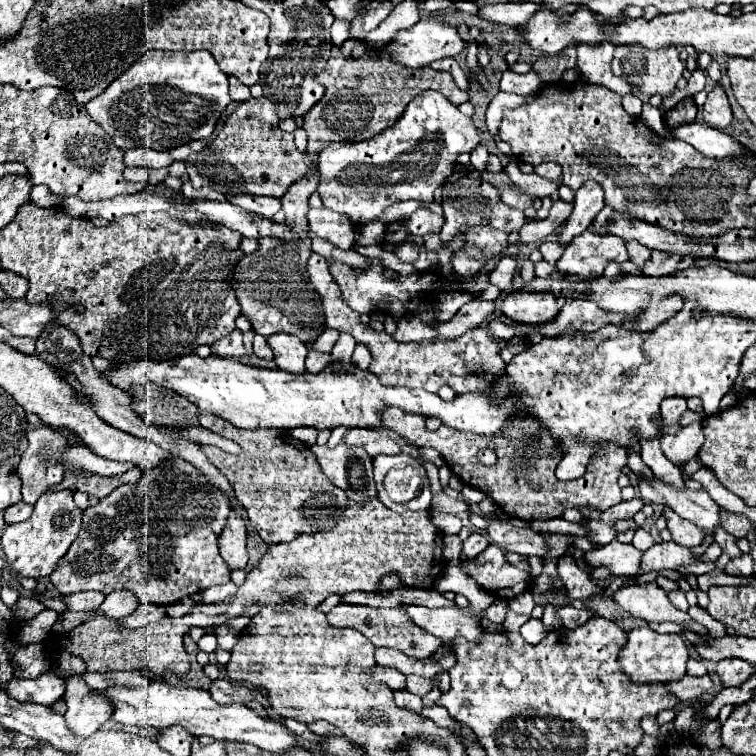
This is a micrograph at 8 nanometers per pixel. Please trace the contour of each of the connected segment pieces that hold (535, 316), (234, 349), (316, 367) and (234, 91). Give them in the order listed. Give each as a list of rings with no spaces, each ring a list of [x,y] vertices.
[[[512,292],[504,296],[502,312],[518,322],[548,322],[558,314],[556,298],[550,292]]]
[[[236,328],[234,332],[230,332],[224,340],[216,342],[212,346],[212,352],[216,356],[222,356],[222,358],[238,358],[238,356],[244,356],[244,344],[242,344],[242,332]]]
[[[310,350],[308,352],[308,356],[306,356],[306,372],[312,372],[312,374],[316,374],[316,372],[320,372],[322,368],[326,368],[328,364],[330,364],[330,354],[322,354],[322,352],[318,352],[318,350]]]
[[[230,76],[230,96],[234,102],[244,102],[250,98],[250,88],[240,84],[240,80],[236,80],[236,76]]]

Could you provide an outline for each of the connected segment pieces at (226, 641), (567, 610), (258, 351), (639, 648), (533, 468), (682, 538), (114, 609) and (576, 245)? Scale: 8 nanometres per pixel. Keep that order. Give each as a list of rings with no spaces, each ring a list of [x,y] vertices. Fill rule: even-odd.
[[[218,626],[216,628],[216,638],[218,638],[218,648],[224,648],[224,650],[232,650],[234,648],[234,644],[238,642],[238,636],[240,636],[240,632],[230,632],[230,630],[226,630],[224,626]]]
[[[558,606],[556,612],[562,618],[564,628],[570,628],[570,630],[580,626],[580,624],[584,624],[584,622],[588,622],[588,618],[594,616],[594,610],[584,610],[584,608],[578,610],[574,606]]]
[[[256,334],[256,338],[254,338],[254,354],[256,354],[258,358],[264,358],[264,360],[272,360],[272,358],[274,358],[274,356],[272,356],[272,350],[268,348],[264,336],[258,336],[258,334]]]
[[[634,628],[628,632],[628,642],[620,650],[620,668],[626,676],[630,676],[636,684],[652,684],[652,682],[670,682],[680,680],[686,674],[688,646],[678,634],[658,634],[652,628]]]
[[[388,408],[384,410],[384,426],[406,438],[410,444],[430,446],[436,448],[446,466],[468,486],[482,490],[486,496],[490,496],[496,506],[522,520],[548,520],[558,518],[564,508],[580,508],[580,506],[592,506],[598,510],[606,510],[614,506],[616,502],[622,502],[618,476],[622,474],[622,468],[626,466],[628,452],[622,446],[616,444],[604,444],[600,452],[592,458],[592,462],[586,468],[586,474],[578,480],[562,482],[556,478],[554,470],[558,466],[558,458],[562,456],[560,450],[554,444],[554,438],[544,432],[536,422],[532,420],[520,420],[514,424],[514,428],[498,434],[498,436],[480,436],[480,434],[468,434],[458,432],[446,426],[440,426],[436,432],[424,430],[424,416],[402,412],[400,408]],[[492,448],[498,456],[498,462],[494,466],[482,466],[476,460],[478,450]]]
[[[664,508],[664,510],[662,510],[662,516],[666,518],[666,528],[670,530],[672,540],[674,540],[676,544],[682,544],[682,546],[686,546],[686,548],[694,548],[694,546],[698,546],[698,544],[702,542],[704,534],[702,534],[702,530],[696,528],[692,522],[682,520],[680,516],[672,514],[670,508]]]
[[[118,590],[106,596],[104,604],[100,606],[100,610],[96,608],[94,612],[104,614],[108,618],[124,618],[128,614],[132,614],[136,608],[140,606],[140,600],[136,600],[136,596],[132,592],[126,590]]]
[[[586,230],[566,246],[562,258],[556,262],[556,268],[564,272],[564,276],[592,278],[600,276],[612,260],[628,260],[624,240],[618,236],[598,236],[592,230]]]

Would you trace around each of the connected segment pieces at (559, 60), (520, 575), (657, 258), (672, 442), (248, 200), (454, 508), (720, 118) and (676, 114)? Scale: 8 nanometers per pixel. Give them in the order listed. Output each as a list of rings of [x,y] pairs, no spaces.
[[[564,50],[560,56],[540,56],[532,70],[538,74],[542,82],[558,82],[562,72],[576,66],[576,50]]]
[[[490,544],[480,556],[476,556],[476,560],[464,560],[460,568],[468,576],[472,576],[478,586],[504,600],[526,592],[530,584],[528,572],[508,564],[504,558],[504,550],[494,544]]]
[[[654,250],[652,258],[642,268],[642,272],[648,274],[648,276],[668,276],[668,274],[672,274],[676,270],[678,262],[680,262],[678,254],[666,254],[666,252]]]
[[[688,424],[680,430],[680,434],[672,438],[660,436],[660,448],[664,456],[676,464],[684,464],[692,460],[698,454],[702,444],[704,444],[704,434],[700,424]]]
[[[236,194],[236,196],[228,196],[228,200],[248,212],[256,212],[264,218],[272,218],[280,208],[282,202],[278,198],[270,198],[270,196],[252,196],[252,194]]]
[[[440,494],[440,496],[434,496],[432,498],[432,508],[436,512],[448,512],[448,514],[460,514],[460,512],[466,512],[468,510],[468,504],[464,500],[454,500],[446,494]]]
[[[716,84],[714,90],[708,94],[702,114],[704,114],[704,122],[714,128],[728,128],[732,124],[732,110],[726,92],[720,84]]]
[[[684,98],[682,104],[666,110],[666,112],[664,112],[664,118],[666,118],[664,122],[666,122],[670,128],[680,126],[680,124],[690,124],[690,122],[694,122],[694,118],[696,118],[696,104],[694,104],[694,100],[692,100],[692,98]]]

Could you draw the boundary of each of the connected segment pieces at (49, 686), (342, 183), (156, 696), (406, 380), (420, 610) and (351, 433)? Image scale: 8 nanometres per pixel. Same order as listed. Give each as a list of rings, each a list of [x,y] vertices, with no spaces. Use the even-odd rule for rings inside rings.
[[[46,672],[40,674],[36,680],[34,678],[12,678],[4,692],[8,692],[8,696],[12,696],[14,700],[20,702],[36,702],[42,706],[52,706],[56,700],[60,700],[66,692],[66,684],[64,678]]]
[[[426,90],[418,94],[400,120],[392,128],[386,128],[372,140],[352,142],[352,144],[328,144],[324,152],[318,154],[318,194],[326,208],[350,216],[356,228],[374,222],[388,206],[402,200],[417,200],[430,204],[434,202],[434,190],[452,174],[458,156],[466,150],[474,150],[480,144],[480,136],[474,128],[472,118],[458,112],[458,108],[444,98],[440,92]]]
[[[150,682],[148,686],[128,688],[128,686],[110,686],[102,690],[108,700],[112,700],[114,722],[130,724],[130,726],[152,726],[152,728],[164,728],[178,724],[192,732],[194,736],[210,736],[210,738],[224,738],[232,742],[248,742],[268,752],[286,752],[292,746],[300,746],[298,738],[292,736],[292,732],[274,720],[260,718],[254,710],[242,704],[216,704],[206,690],[198,688],[184,688],[184,686],[164,686]]]
[[[312,254],[308,260],[308,276],[314,290],[322,298],[326,326],[336,328],[354,336],[356,342],[362,342],[370,354],[372,364],[370,372],[376,372],[382,384],[386,386],[405,386],[412,389],[424,389],[435,393],[440,387],[448,385],[456,394],[462,392],[488,392],[492,382],[502,376],[504,360],[498,356],[500,346],[496,338],[492,338],[484,328],[474,328],[460,338],[454,340],[420,340],[420,342],[396,342],[386,332],[374,332],[366,324],[360,322],[360,314],[352,312],[348,304],[340,298],[340,288],[332,280],[328,270],[328,262],[320,254]]]
[[[402,604],[400,610],[406,612],[418,628],[442,638],[444,642],[450,642],[456,636],[464,636],[466,640],[476,642],[482,632],[480,622],[468,614],[462,614],[460,610],[452,608],[430,610],[416,604]]]
[[[350,428],[342,440],[344,444],[350,444],[350,446],[362,446],[370,458],[376,458],[378,454],[400,454],[402,452],[402,444],[384,430]]]

